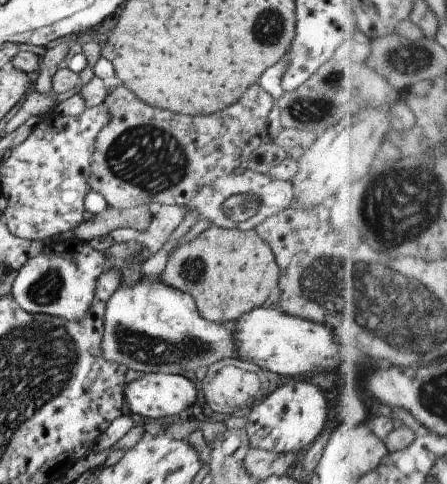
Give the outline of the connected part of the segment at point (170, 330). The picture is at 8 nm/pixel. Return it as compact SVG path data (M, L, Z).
M144 276L133 285L120 285L109 298L104 318L101 353L107 361L126 365L132 375L183 375L187 371L197 371L199 367L212 369L223 359L239 357L235 347L235 322L213 323L203 319L191 295L154 278Z

